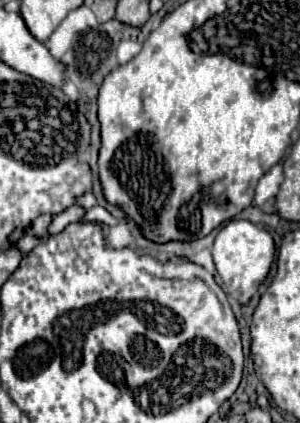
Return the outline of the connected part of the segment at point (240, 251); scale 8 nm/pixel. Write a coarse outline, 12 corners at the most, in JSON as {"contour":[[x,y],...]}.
{"contour":[[249,220],[219,230],[213,260],[241,306],[257,294],[275,240]]}

